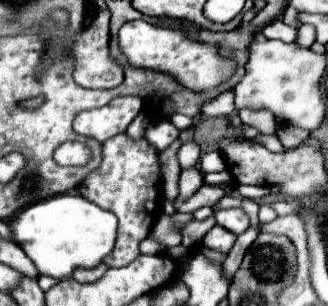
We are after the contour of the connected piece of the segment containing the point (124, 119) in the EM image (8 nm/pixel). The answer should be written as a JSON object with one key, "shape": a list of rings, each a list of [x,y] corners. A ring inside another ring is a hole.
{"shape":[[[118,97],[104,107],[82,111],[74,119],[74,131],[104,143],[106,139],[124,133],[140,111],[142,111],[140,97]]]}

